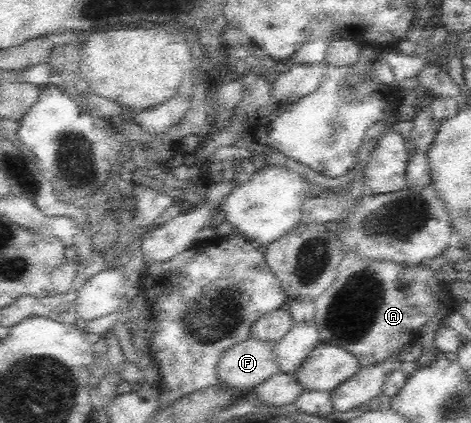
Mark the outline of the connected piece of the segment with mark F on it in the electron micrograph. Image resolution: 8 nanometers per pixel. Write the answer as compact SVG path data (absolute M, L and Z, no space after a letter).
M249 337L246 341L229 347L221 354L217 362L216 371L220 384L240 393L244 389L258 387L264 380L270 379L275 373L278 373L277 362L275 362L275 345L273 341L265 343Z

